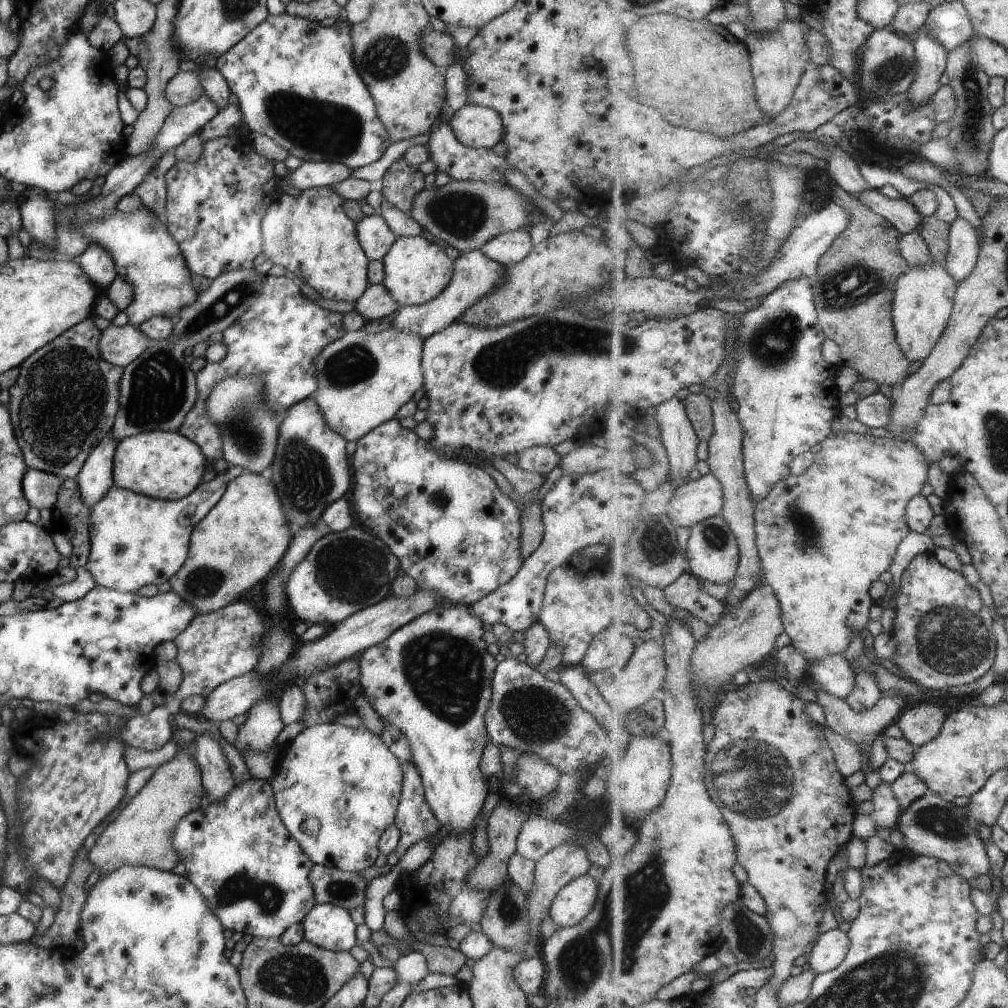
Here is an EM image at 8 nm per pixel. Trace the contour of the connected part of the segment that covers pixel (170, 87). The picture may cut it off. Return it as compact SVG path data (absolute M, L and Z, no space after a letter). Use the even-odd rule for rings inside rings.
M178 71L169 82L165 84L165 100L173 107L181 107L199 98L199 94L204 92L199 84L199 78L195 72Z

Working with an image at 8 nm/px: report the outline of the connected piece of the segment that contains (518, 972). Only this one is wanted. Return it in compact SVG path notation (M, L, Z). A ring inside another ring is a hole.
M537 954L527 958L527 960L521 960L513 966L513 980L526 996L541 994L543 976L545 976L545 964L543 960L541 963Z

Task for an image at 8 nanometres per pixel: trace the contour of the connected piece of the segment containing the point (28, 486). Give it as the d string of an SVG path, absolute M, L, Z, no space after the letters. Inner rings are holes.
M27 467L21 485L28 508L36 508L38 511L50 509L56 502L57 490L61 484L62 480L57 476Z

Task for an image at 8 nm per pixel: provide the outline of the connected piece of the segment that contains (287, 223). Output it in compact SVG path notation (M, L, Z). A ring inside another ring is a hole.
M312 187L308 190L303 190L303 192L299 192L299 196L295 198L288 196L287 194L280 195L279 198L267 208L267 212L265 212L263 220L261 220L262 255L266 259L271 260L273 265L279 264L279 266L283 266L290 277L295 276L300 280L303 280L304 284L312 288L321 298L339 302L356 302L359 299L359 296L361 296L369 286L366 274L366 267L368 266L369 261L367 256L363 253L359 242L356 240L354 223L351 222L351 220L343 213L343 210L341 210L341 200L342 199L339 198L339 196L335 196L335 192L329 187Z

